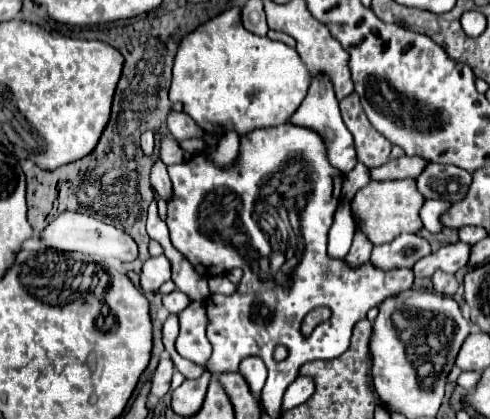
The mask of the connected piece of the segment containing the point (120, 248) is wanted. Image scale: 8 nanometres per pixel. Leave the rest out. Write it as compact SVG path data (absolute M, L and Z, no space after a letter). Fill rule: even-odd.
M63 212L55 222L51 222L45 230L43 230L43 240L49 246L55 246L59 250L75 250L75 252L83 252L89 256L99 256L99 258L119 258L123 262L133 262L137 258L137 244L135 240L109 224L103 224L99 220L93 220L87 214L79 214L79 212Z

